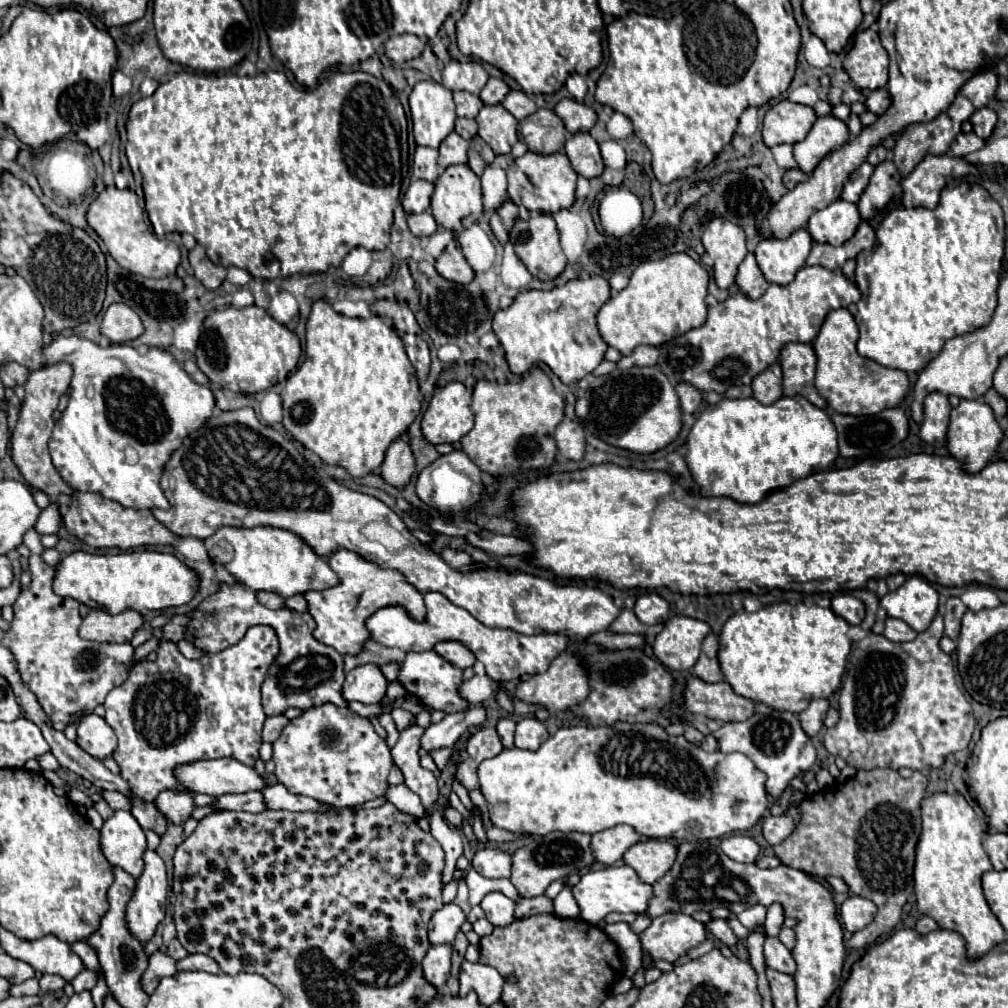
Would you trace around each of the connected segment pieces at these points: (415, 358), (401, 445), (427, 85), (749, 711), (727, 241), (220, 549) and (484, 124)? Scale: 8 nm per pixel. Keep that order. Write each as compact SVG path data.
M406 334L406 336L402 336L402 342L406 346L406 354L408 354L412 366L416 368L418 380L426 380L428 370L430 370L430 348L428 348L426 340L416 334Z
M398 438L386 450L386 458L380 466L380 476L388 484L392 484L396 488L404 488L412 474L414 474L414 454L412 454L408 442Z
M434 80L418 82L410 92L410 116L416 142L438 148L454 130L456 110L452 92Z
M690 676L684 704L692 714L704 714L716 722L744 722L754 714L756 702L738 696L728 682L708 684Z
M714 218L702 234L702 244L714 260L714 280L718 288L730 288L748 252L744 230L730 220Z
M222 526L204 540L212 562L222 564L230 574L234 574L244 586L260 592L274 592L284 598L304 594L308 590L326 590L338 586L340 580L336 572L328 566L324 558L314 554L314 550L296 534L270 526L256 528L230 528Z
M502 104L482 106L476 122L480 138L494 150L494 154L508 154L510 148L518 142L518 120L512 118L512 114L508 114Z

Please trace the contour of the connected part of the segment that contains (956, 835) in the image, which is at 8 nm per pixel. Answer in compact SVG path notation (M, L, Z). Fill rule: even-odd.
M936 792L924 798L922 832L916 844L914 862L914 894L918 912L936 920L940 928L956 930L966 938L968 956L984 956L996 942L1006 940L1004 928L986 904L980 876L992 870L990 858L982 848L982 826L962 794Z

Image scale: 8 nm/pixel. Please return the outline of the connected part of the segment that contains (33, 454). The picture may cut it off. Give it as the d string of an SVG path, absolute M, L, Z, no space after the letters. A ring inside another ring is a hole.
M66 362L48 364L40 370L30 372L28 382L24 384L26 398L22 402L22 408L20 408L20 418L18 418L18 424L12 432L12 458L18 464L22 476L26 478L28 484L32 484L34 488L46 492L52 500L58 498L58 494L72 496L76 492L60 478L60 474L52 466L52 458L48 454L48 440L50 440L52 428L54 428L52 412L56 410L60 396L68 390L70 380L72 380L72 366L68 366Z

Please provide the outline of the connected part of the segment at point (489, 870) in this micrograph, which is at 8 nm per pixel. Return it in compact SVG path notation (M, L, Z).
M482 848L472 858L472 868L486 878L510 876L510 854L496 848Z

